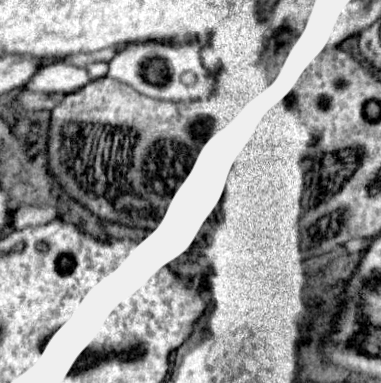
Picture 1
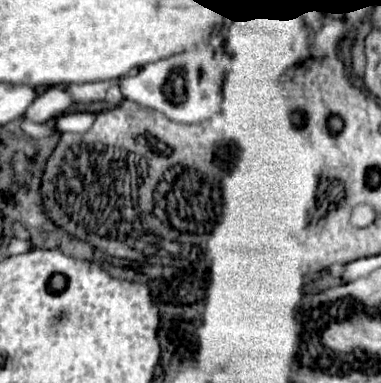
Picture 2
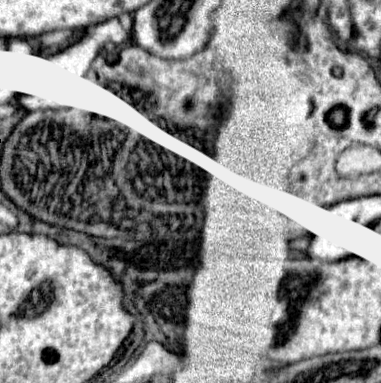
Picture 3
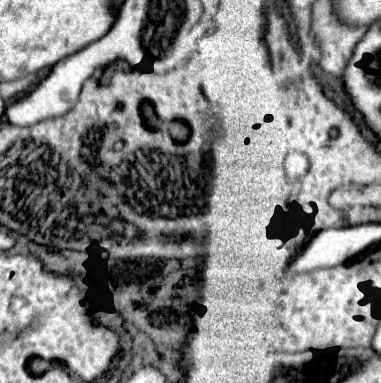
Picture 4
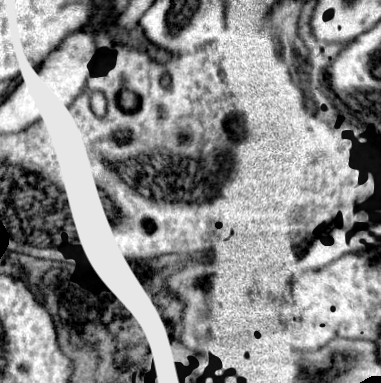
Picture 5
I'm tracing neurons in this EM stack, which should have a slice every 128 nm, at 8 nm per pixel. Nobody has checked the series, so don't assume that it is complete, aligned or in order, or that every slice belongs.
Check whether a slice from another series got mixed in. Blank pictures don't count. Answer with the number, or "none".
none

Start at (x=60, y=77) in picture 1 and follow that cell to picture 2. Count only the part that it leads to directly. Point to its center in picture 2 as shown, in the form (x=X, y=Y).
(x=55, y=103)

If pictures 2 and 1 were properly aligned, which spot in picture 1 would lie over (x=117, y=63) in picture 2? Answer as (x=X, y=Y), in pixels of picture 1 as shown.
(x=96, y=40)

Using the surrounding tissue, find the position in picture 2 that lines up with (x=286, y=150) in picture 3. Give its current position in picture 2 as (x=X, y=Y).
(x=294, y=202)

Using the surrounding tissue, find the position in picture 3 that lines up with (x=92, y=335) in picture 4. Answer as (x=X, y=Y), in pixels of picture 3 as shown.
(x=87, y=318)

